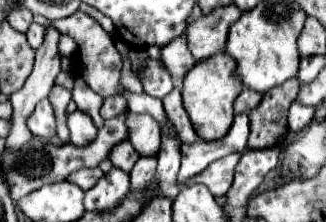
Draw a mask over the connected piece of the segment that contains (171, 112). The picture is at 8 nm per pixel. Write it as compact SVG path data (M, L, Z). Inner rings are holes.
M176 84L176 88L172 90L170 96L166 96L164 100L164 110L166 110L166 116L168 120L176 126L178 130L178 136L184 144L194 144L198 140L194 128L192 128L192 122L182 106L182 100L180 100L180 84Z

